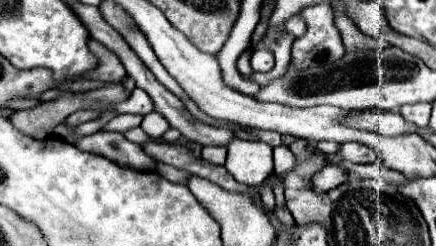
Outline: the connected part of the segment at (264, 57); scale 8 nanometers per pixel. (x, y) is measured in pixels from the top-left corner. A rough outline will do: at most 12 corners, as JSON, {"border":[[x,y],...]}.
{"border":[[257,48],[251,54],[255,72],[269,72],[273,68],[273,52]]}

